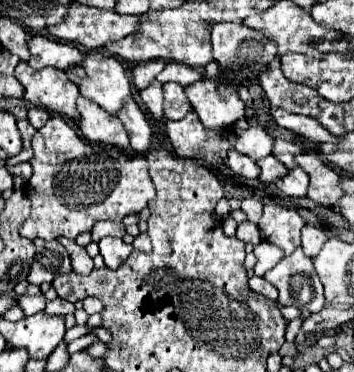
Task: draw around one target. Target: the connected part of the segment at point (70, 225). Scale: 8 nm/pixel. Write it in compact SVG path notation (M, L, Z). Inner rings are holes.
M50 117L46 125L36 131L32 149L34 157L30 159L30 165L34 167L34 175L26 183L32 213L20 229L20 235L26 239L76 239L80 233L90 231L98 219L122 221L128 213L142 211L156 195L146 157L126 153L118 147L92 145L78 137L78 133L60 117Z

